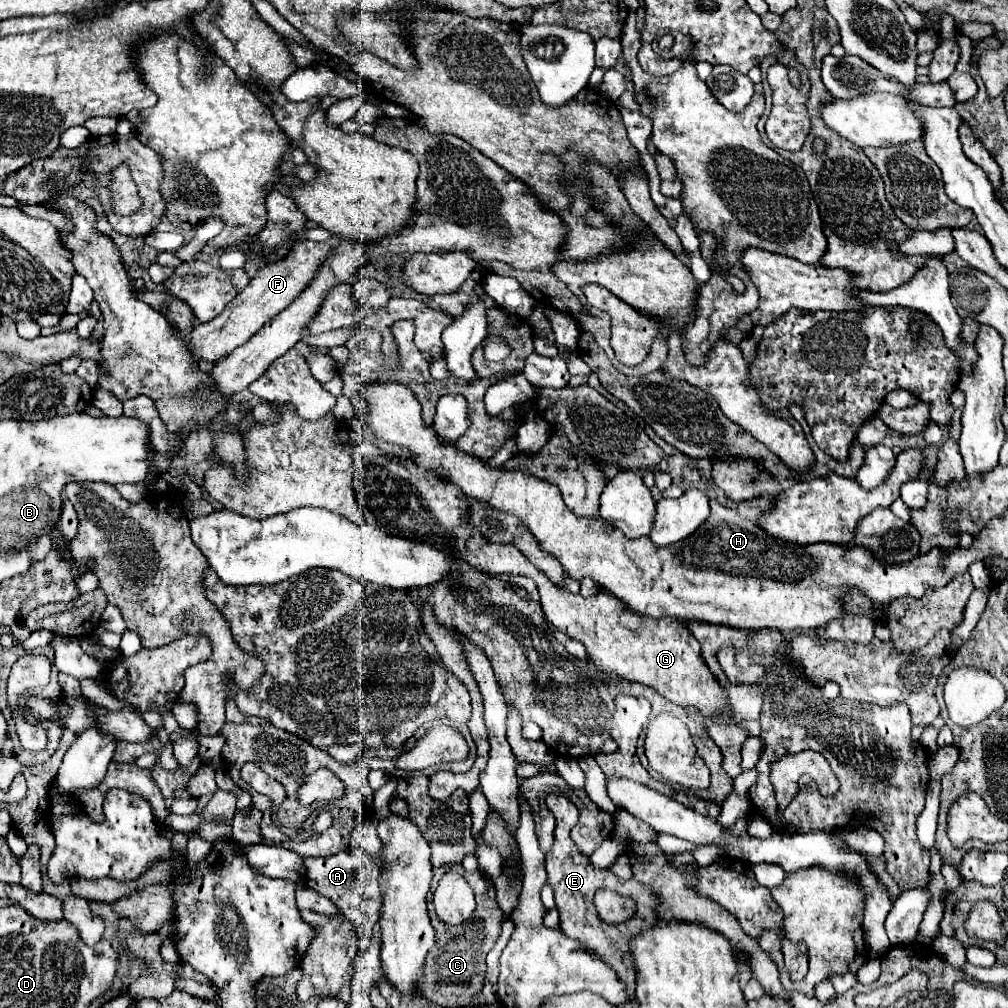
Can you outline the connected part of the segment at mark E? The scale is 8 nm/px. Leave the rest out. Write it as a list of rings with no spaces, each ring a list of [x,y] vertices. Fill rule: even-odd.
[[[551,793],[546,796],[546,806],[548,810],[556,816],[556,830],[554,830],[554,846],[552,850],[546,854],[546,872],[548,872],[548,884],[554,890],[554,898],[556,898],[556,910],[560,914],[560,930],[568,936],[574,938],[578,942],[582,942],[588,950],[592,950],[594,954],[598,954],[620,978],[620,982],[624,984],[624,990],[628,994],[628,1002],[632,1004],[634,998],[634,962],[632,956],[628,952],[628,940],[638,934],[644,928],[650,928],[656,924],[656,914],[654,914],[654,894],[638,884],[636,880],[628,880],[622,882],[618,880],[610,870],[602,870],[602,868],[594,868],[592,862],[588,860],[588,856],[580,854],[576,850],[576,844],[570,838],[570,830],[576,826],[578,822],[578,810],[574,806],[574,802],[570,802],[570,798],[562,796],[561,793]],[[598,888],[610,888],[622,896],[630,894],[634,896],[638,910],[636,914],[622,922],[622,924],[608,924],[604,920],[598,918],[596,908],[594,908],[594,892]]]

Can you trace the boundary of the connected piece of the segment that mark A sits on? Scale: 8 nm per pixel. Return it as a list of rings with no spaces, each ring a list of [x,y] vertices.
[[[342,850],[336,856],[326,858],[306,858],[306,874],[304,874],[304,886],[314,888],[322,896],[326,896],[346,918],[352,920],[354,930],[360,940],[360,952],[364,952],[374,934],[374,924],[380,918],[380,888],[378,878],[380,870],[376,870],[376,858],[378,856],[364,856],[362,850]]]

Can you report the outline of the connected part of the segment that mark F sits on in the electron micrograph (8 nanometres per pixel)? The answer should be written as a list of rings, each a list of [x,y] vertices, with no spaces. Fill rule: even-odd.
[[[304,240],[296,246],[296,250],[292,250],[290,258],[284,258],[284,262],[266,264],[250,280],[250,284],[226,306],[226,310],[218,318],[214,318],[212,322],[194,326],[194,330],[190,332],[190,340],[188,340],[188,352],[192,354],[192,360],[198,366],[202,362],[212,364],[228,356],[234,348],[248,342],[266,322],[270,322],[270,318],[280,314],[280,310],[284,310],[302,292],[302,288],[314,278],[316,268],[326,258],[328,250],[330,250],[328,242]]]

